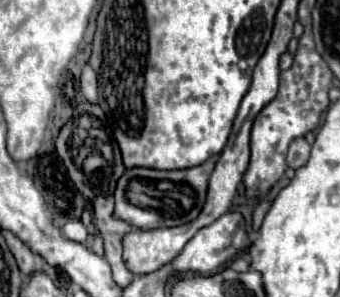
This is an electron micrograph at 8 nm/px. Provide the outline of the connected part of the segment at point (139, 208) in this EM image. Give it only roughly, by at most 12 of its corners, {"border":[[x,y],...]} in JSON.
{"border":[[218,157],[178,171],[128,169],[114,199],[138,229],[194,221]]}

